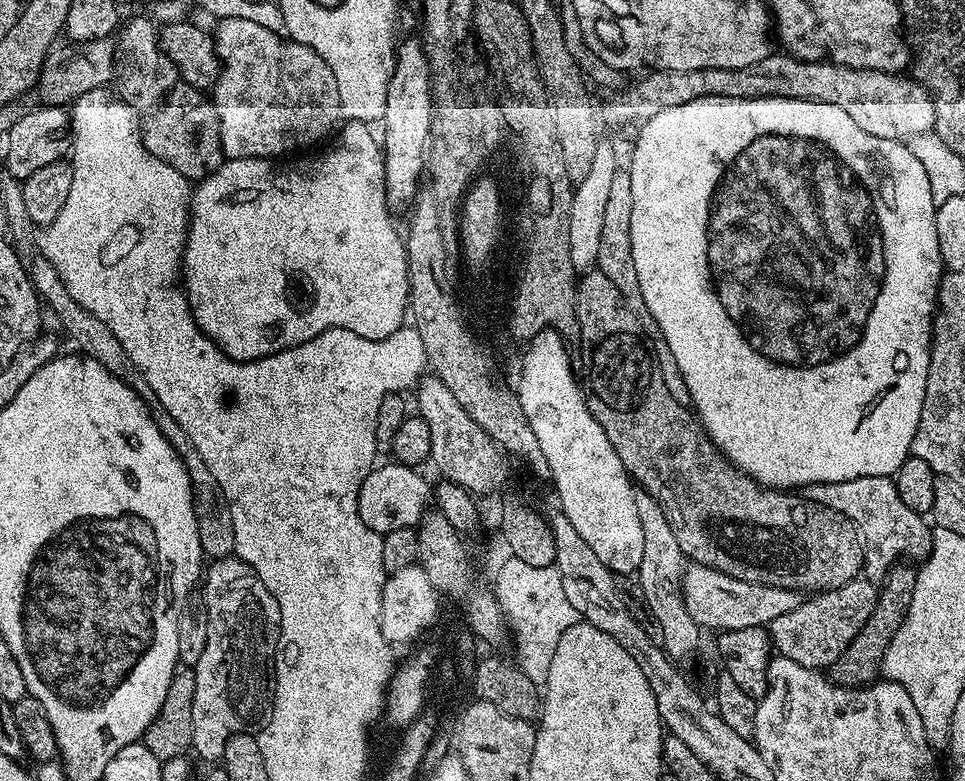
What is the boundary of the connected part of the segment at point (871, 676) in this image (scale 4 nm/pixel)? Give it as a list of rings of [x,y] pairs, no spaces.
[[[900,562],[884,577],[879,585],[880,593],[875,593],[870,618],[866,618],[862,630],[858,630],[858,634],[846,646],[846,650],[842,650],[839,658],[832,663],[830,679],[836,684],[863,686],[873,683],[881,675],[886,650],[890,646],[894,634],[898,634],[898,630],[910,610],[910,598],[914,598],[916,573],[917,569],[911,563]]]

